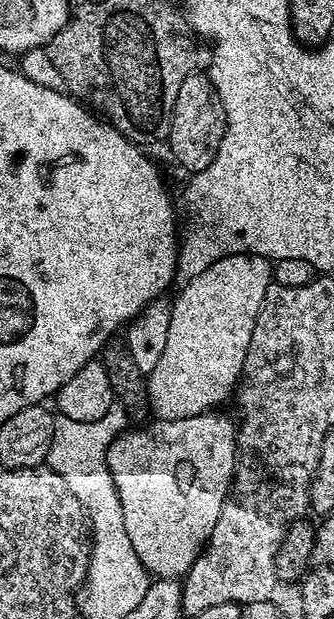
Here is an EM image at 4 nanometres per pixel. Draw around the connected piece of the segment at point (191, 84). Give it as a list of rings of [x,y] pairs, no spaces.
[[[197,73],[186,77],[178,89],[178,97],[174,97],[174,109],[170,117],[170,133],[166,147],[189,173],[206,169],[210,161],[218,153],[218,145],[222,145],[222,137],[228,131],[226,113],[218,93],[214,89],[207,74]]]

